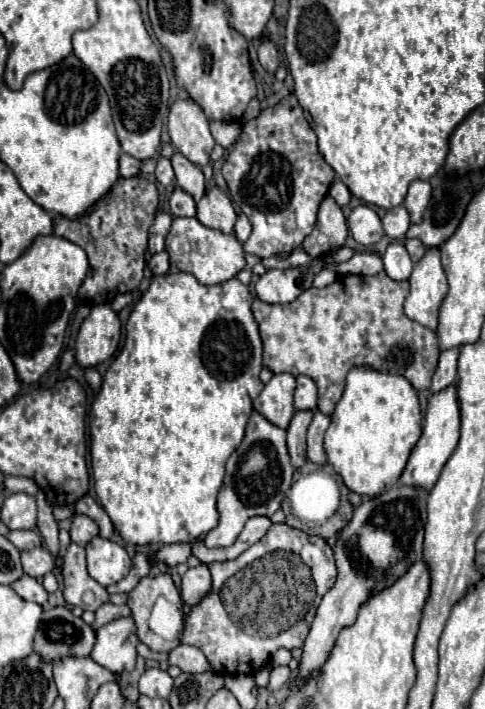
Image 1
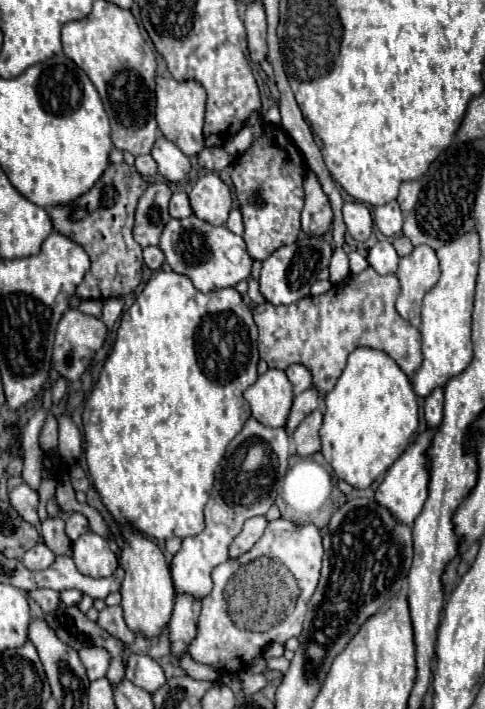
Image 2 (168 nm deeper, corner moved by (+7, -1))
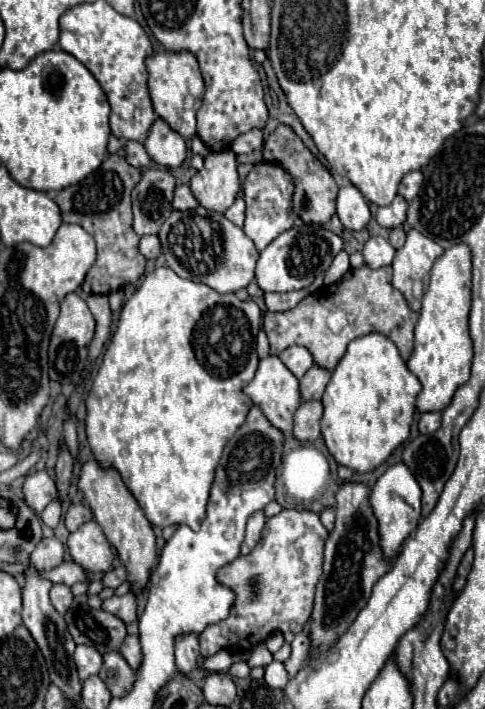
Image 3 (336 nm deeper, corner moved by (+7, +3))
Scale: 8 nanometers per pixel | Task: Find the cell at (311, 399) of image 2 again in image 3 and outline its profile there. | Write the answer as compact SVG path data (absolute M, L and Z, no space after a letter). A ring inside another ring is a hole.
M312 366L302 378L300 378L300 394L302 394L302 400L320 400L324 390L326 390L326 384L330 380L330 370L324 370L322 366Z

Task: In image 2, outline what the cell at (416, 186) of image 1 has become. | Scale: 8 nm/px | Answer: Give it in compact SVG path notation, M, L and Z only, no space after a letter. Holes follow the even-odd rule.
M416 180L404 182L404 184L400 186L398 202L400 202L400 210L402 210L404 214L408 214L408 212L414 208L414 204L416 204L416 200L418 200L418 194L420 194L420 184L418 184Z

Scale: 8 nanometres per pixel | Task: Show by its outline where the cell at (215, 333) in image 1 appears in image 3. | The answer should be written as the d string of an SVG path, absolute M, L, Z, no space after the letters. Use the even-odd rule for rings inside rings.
M162 266L162 268L148 272L144 276L144 282L140 284L140 288L132 294L132 298L128 302L124 302L116 332L114 332L114 336L112 336L112 340L110 340L106 352L104 352L102 364L98 368L96 378L92 380L92 388L90 388L88 398L86 398L86 410L88 410L86 436L88 436L94 458L104 466L114 466L122 474L124 484L128 486L128 490L138 500L138 504L144 510L150 524L160 526L160 528L172 526L172 524L186 524L192 530L198 530L202 520L206 518L206 502L208 502L210 486L214 482L214 470L220 462L222 450L228 444L228 440L232 438L232 434L236 434L238 426L244 424L246 414L252 408L252 400L242 392L242 382L250 382L254 378L256 368L258 368L256 336L258 336L260 324L262 324L262 312L256 306L256 302L238 300L234 294L220 294L220 292L216 292L216 290L212 290L204 284L196 284L192 280L180 278L168 266Z

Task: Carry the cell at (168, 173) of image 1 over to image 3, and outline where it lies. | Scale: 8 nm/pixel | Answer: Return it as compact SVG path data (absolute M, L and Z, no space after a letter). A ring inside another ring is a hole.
M128 140L126 142L126 160L130 166L136 166L136 168L146 168L150 164L150 156L146 152L146 148L136 142L136 140Z

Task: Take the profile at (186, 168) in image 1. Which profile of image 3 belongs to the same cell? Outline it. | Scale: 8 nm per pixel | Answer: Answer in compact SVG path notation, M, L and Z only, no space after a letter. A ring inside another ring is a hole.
M156 118L144 142L148 156L166 168L176 168L186 158L186 142L162 118Z

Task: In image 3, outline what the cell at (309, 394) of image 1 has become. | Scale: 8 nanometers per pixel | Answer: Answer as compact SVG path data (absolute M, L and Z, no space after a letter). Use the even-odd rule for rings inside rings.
M290 346L284 352L280 352L280 360L294 372L296 378L302 378L304 372L314 364L312 354L304 346Z

